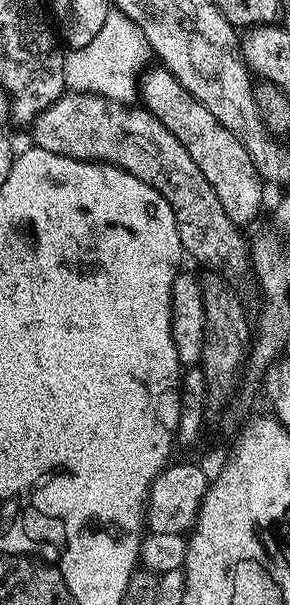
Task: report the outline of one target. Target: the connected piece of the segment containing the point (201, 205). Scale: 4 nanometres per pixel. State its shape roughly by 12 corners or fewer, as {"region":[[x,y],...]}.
{"region":[[66,91],[31,125],[51,154],[135,174],[184,255],[241,280],[251,244],[144,106]]}

